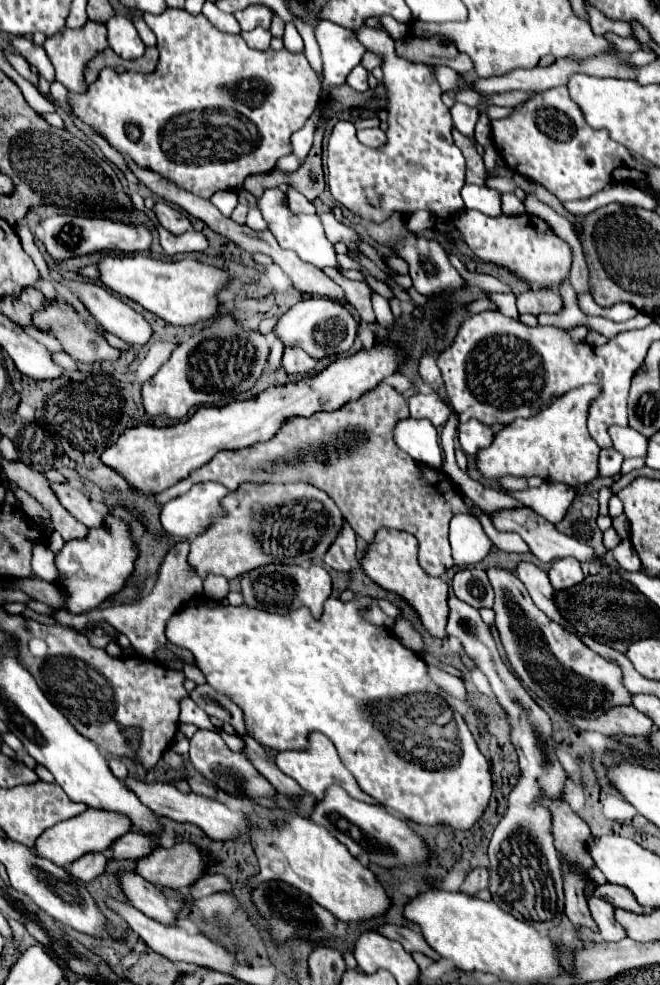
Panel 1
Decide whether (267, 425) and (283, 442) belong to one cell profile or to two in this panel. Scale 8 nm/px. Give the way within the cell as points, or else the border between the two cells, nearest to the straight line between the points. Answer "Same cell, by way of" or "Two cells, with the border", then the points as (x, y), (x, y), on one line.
Two cells, with the border (220, 452), (240, 450), (253, 444), (268, 442), (281, 431), (284, 423), (291, 418), (310, 418), (317, 412), (329, 412)

